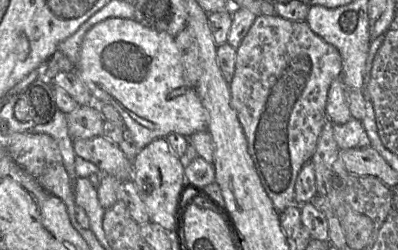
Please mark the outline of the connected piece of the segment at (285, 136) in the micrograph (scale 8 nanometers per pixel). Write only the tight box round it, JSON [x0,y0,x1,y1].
[229,16,341,213]

